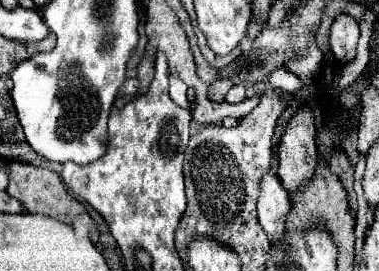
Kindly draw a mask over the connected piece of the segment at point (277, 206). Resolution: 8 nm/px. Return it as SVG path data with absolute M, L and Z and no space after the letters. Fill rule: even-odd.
M269 168L261 178L261 192L257 200L259 224L269 236L271 242L283 236L285 216L289 212L289 194L281 188L281 180L275 174L275 168Z

